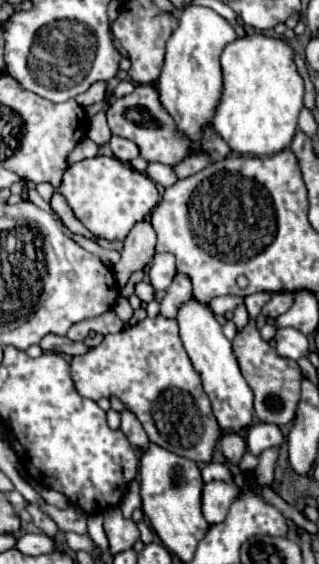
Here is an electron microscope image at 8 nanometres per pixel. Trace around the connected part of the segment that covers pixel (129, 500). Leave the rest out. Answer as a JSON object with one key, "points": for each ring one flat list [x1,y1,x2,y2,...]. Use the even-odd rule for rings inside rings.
{"points":[[132,480,122,502,120,502,120,508,122,508,122,516,124,518,132,518,132,510,134,508,140,508,140,492,138,492,138,482]]}

